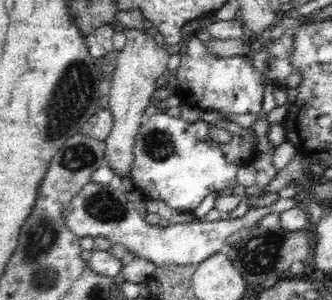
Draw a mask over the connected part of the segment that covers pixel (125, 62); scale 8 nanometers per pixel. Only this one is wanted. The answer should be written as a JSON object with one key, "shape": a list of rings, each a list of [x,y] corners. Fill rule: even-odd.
{"shape":[[[132,26],[121,28],[126,34],[125,46],[117,56],[117,63],[109,77],[109,110],[114,116],[110,134],[106,137],[104,160],[106,165],[120,178],[130,177],[131,164],[134,160],[133,146],[141,124],[146,120],[146,109],[154,101],[153,92],[156,90],[156,80],[167,76],[166,65],[170,54],[166,46],[160,46],[154,37],[146,33],[146,29],[134,29]]]}

